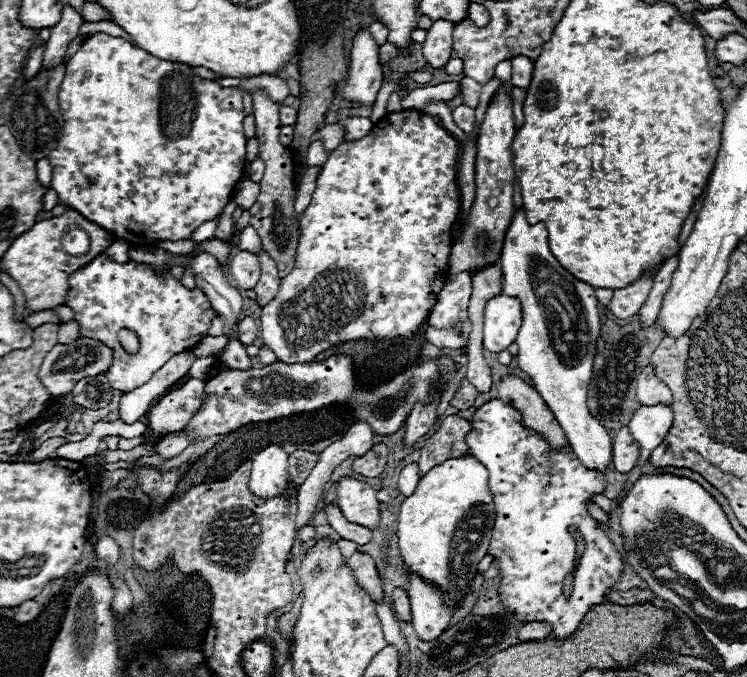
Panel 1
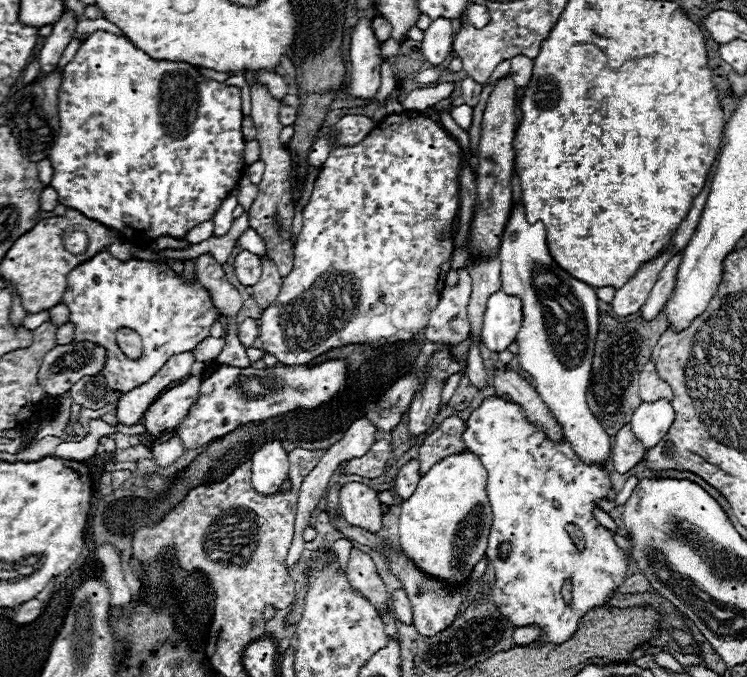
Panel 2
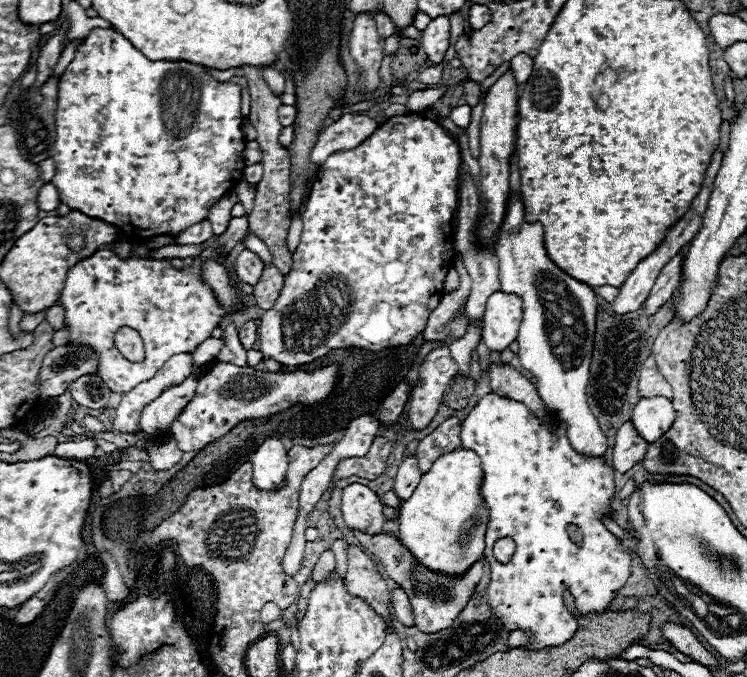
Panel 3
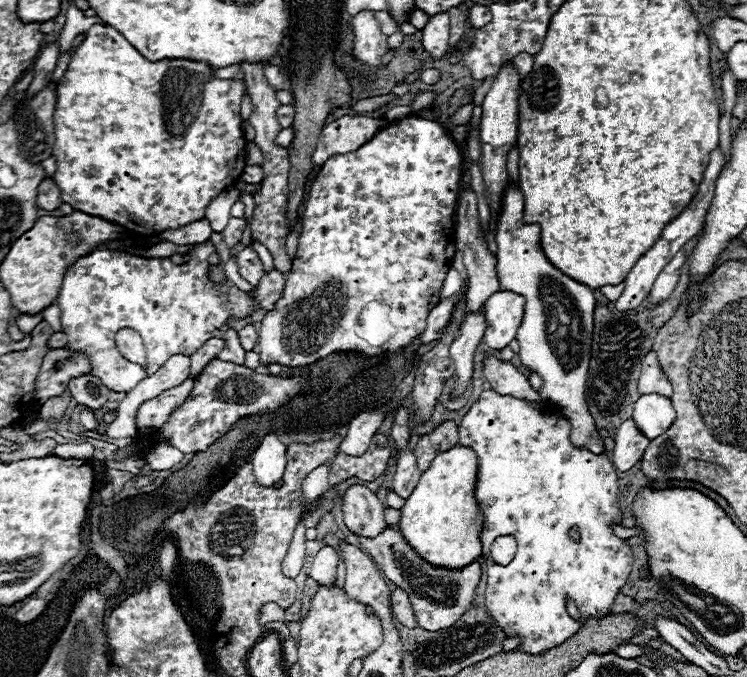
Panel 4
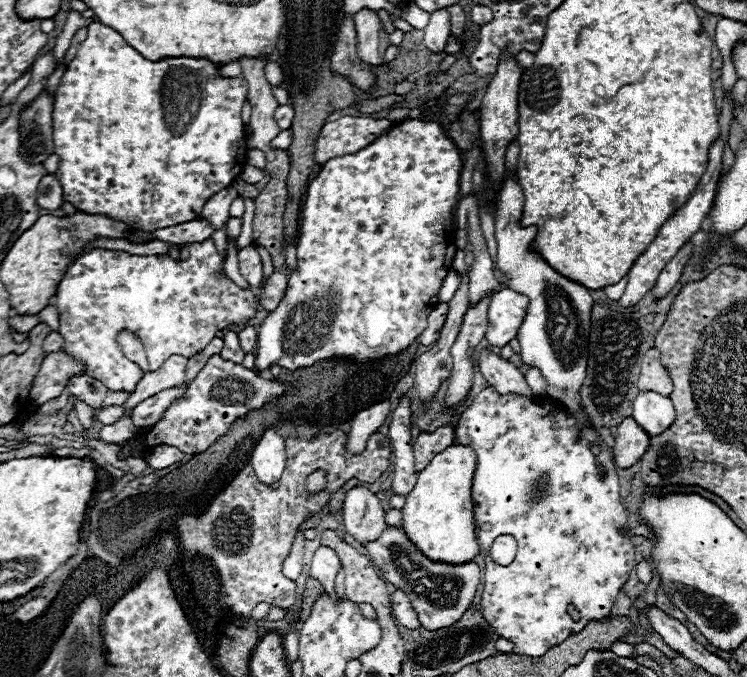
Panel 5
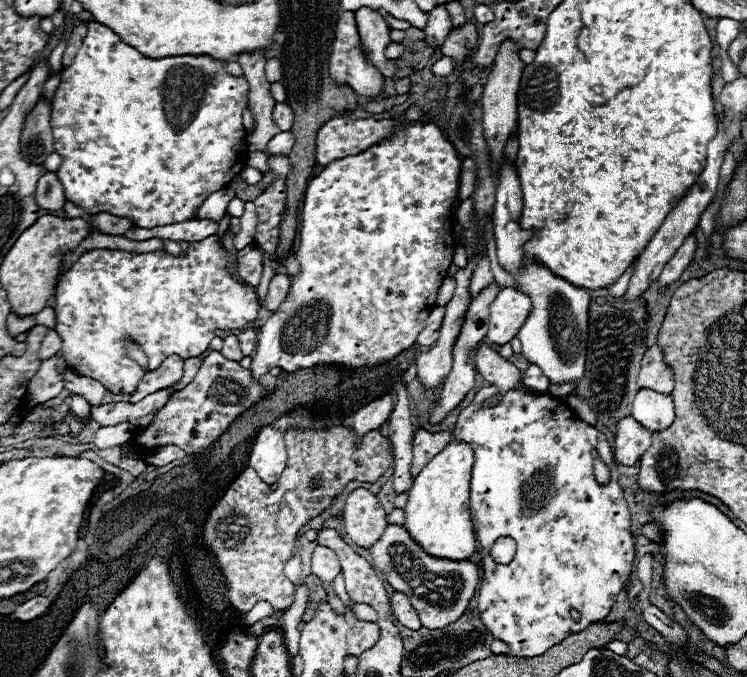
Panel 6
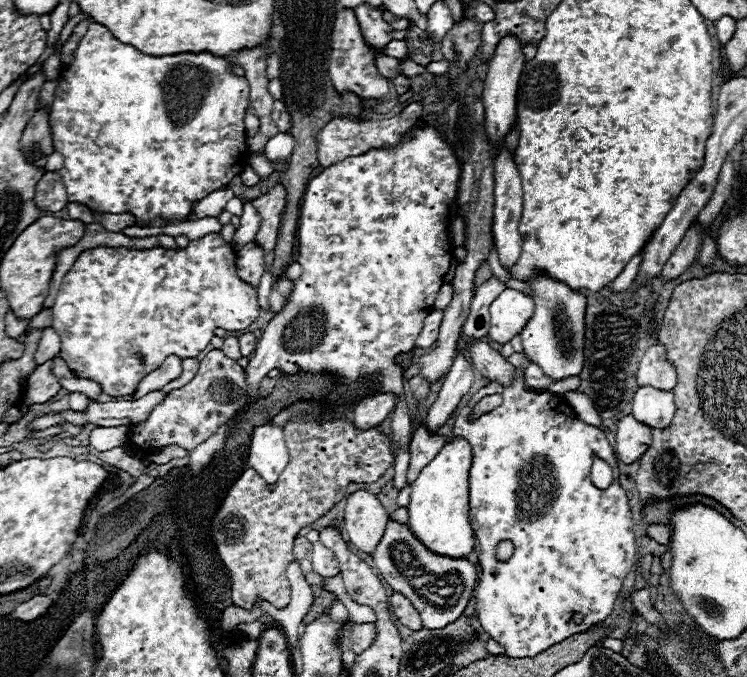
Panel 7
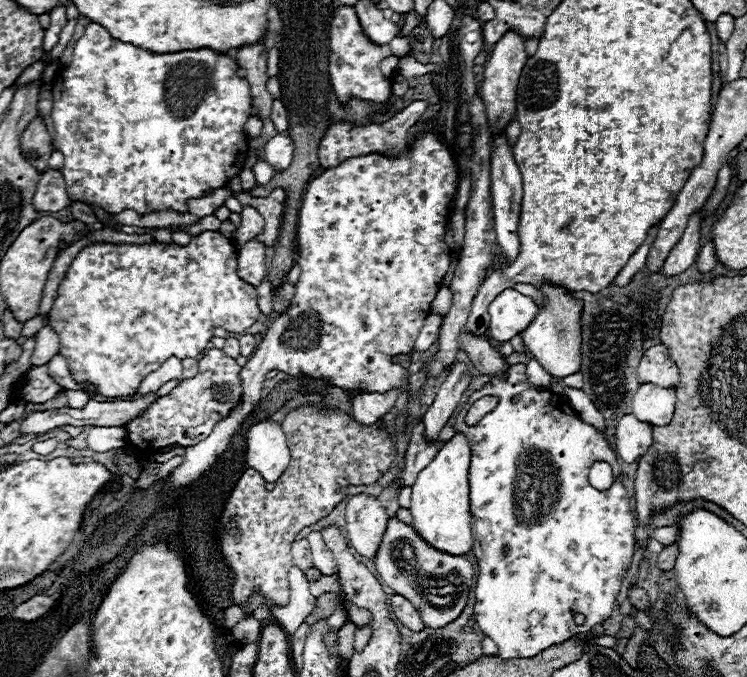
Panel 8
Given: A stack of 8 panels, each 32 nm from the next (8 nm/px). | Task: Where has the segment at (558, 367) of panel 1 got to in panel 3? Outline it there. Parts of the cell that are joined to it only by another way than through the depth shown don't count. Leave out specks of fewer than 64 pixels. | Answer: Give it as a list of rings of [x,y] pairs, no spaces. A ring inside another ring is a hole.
[[[514,194],[508,202],[508,212],[498,236],[496,256],[500,260],[500,284],[502,292],[516,294],[524,302],[524,320],[518,330],[516,342],[520,344],[518,360],[522,368],[526,368],[536,378],[536,390],[548,410],[566,424],[566,436],[572,444],[572,448],[584,456],[600,458],[605,456],[608,450],[608,438],[602,432],[598,420],[592,416],[588,402],[586,402],[586,384],[590,378],[590,360],[592,360],[592,338],[596,334],[596,314],[598,314],[598,298],[594,290],[578,282],[576,278],[568,276],[564,270],[560,270],[550,258],[544,248],[544,230],[540,222],[528,224],[524,220],[524,204]]]

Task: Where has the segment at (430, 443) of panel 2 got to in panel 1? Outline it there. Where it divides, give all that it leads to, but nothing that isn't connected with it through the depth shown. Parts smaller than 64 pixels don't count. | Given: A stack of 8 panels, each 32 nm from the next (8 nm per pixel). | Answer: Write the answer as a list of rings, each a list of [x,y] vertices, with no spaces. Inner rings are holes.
[[[448,416],[442,420],[440,430],[426,440],[424,448],[420,450],[418,460],[418,474],[424,476],[434,466],[446,462],[448,458],[460,458],[470,454],[466,436],[472,430],[472,424],[460,416]]]

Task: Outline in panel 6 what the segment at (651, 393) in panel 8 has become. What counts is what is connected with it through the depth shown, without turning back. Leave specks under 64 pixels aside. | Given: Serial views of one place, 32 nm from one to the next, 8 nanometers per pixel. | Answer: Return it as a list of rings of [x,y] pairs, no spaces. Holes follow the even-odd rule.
[[[640,390],[634,398],[632,418],[636,418],[636,422],[640,422],[650,432],[666,430],[674,422],[672,396],[654,390]]]

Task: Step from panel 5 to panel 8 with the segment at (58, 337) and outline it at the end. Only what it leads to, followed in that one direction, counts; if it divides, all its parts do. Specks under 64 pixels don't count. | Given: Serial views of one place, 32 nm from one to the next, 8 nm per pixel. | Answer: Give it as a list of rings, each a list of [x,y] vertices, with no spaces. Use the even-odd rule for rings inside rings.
[[[44,326],[36,338],[36,350],[32,354],[32,364],[42,366],[42,364],[50,362],[58,354],[58,350],[60,350],[58,334],[50,326]]]

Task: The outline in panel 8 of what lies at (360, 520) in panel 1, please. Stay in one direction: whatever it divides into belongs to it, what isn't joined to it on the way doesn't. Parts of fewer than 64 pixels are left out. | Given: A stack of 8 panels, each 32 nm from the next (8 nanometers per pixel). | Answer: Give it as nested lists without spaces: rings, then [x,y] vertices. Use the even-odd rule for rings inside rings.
[[[354,494],[348,498],[346,506],[346,536],[352,548],[374,560],[374,554],[386,532],[388,514],[382,504],[370,494]]]

